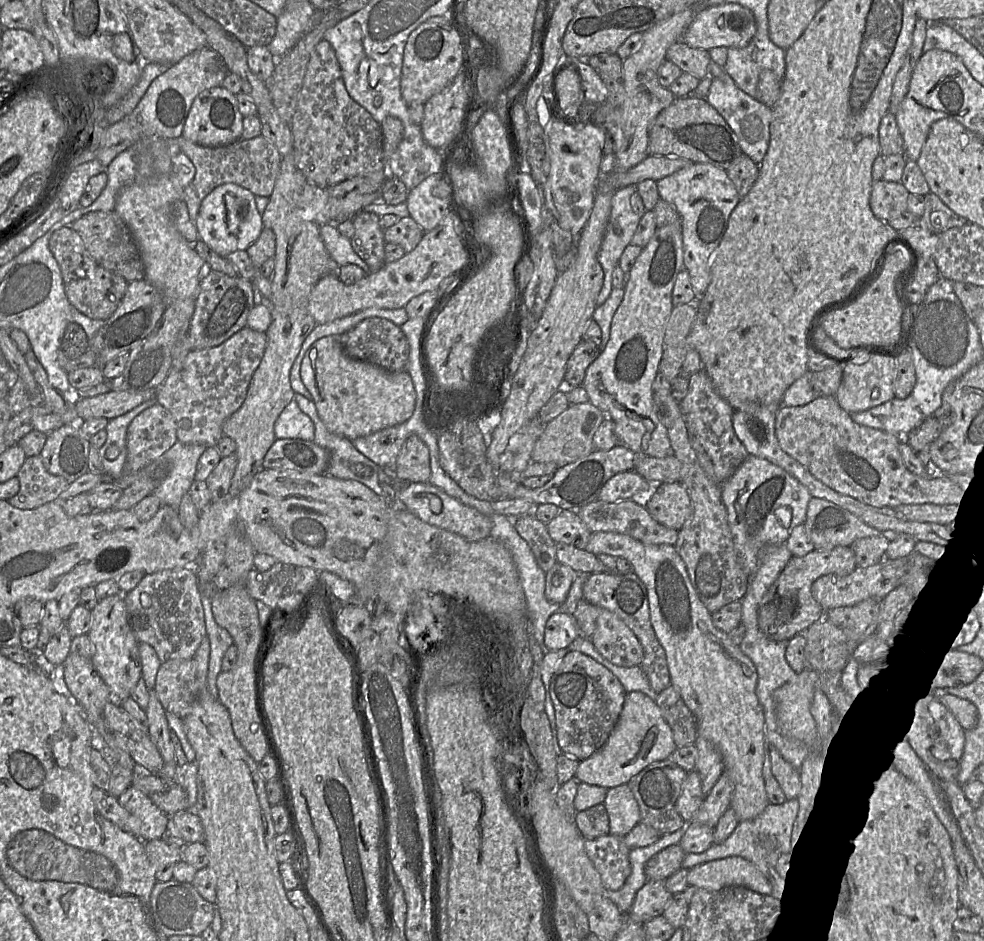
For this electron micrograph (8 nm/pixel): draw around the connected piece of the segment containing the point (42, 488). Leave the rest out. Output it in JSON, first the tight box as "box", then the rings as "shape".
{"box":[7,455,69,509],"shape":[[[40,455],[26,457],[17,473],[19,491],[7,500],[19,509],[34,509],[56,500],[69,482],[47,471]]]}

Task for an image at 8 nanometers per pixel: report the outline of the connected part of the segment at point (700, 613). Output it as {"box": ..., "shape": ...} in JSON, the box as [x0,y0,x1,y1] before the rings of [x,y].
{"box":[585,532,768,822],"shape":[[[615,532],[592,533],[585,548],[594,555],[607,554],[625,558],[633,566],[633,572],[646,586],[650,608],[651,625],[666,653],[672,685],[681,695],[684,703],[694,715],[697,735],[708,740],[721,754],[723,771],[734,783],[729,808],[732,808],[739,822],[751,820],[768,806],[763,778],[765,753],[765,720],[762,706],[756,695],[757,671],[752,661],[712,622],[712,614],[706,609],[692,586],[686,566],[672,545],[648,545],[628,535]]]}

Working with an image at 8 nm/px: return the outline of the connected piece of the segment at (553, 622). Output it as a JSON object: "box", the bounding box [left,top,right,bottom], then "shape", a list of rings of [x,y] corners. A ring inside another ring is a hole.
{"box":[544,612,581,651],"shape":[[[556,612],[547,620],[544,646],[550,651],[564,649],[579,636],[581,632],[574,616]]]}

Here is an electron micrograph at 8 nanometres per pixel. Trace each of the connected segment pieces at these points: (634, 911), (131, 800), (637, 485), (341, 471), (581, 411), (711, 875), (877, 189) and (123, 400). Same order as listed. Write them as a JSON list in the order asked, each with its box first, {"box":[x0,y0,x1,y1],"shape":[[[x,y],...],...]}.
[{"box":[630,881,673,923],"shape":[[[646,881],[636,893],[630,909],[630,918],[639,923],[663,915],[673,895],[666,889],[665,881]]]},{"box":[118,785,170,842],"shape":[[[131,785],[118,800],[139,822],[139,833],[135,836],[143,842],[163,837],[170,816],[158,808],[146,794]]]},{"box":[598,471,651,503],"shape":[[[625,471],[611,477],[601,488],[598,500],[613,503],[631,500],[640,491],[650,491],[651,483],[633,471]]]},{"box":[295,393,385,497],"shape":[[[296,393],[295,399],[302,412],[308,415],[315,425],[313,442],[330,454],[326,474],[357,481],[378,496],[385,497],[379,481],[380,466],[358,451],[350,439],[331,433],[321,421],[313,400],[308,400],[300,393]]]},{"box":[532,402,611,467],"shape":[[[589,402],[576,405],[569,405],[569,407],[564,412],[562,412],[560,415],[558,415],[555,419],[553,419],[546,425],[543,434],[539,437],[534,446],[532,452],[532,461],[553,462],[558,467],[563,467],[584,456],[589,455],[595,450],[593,445],[593,436],[599,428],[600,424],[605,419],[611,418],[608,418],[608,416],[603,411],[601,411],[599,408],[595,407]]]},{"box":[688,856,771,895],"shape":[[[730,856],[701,864],[689,870],[688,887],[717,892],[729,887],[744,887],[762,895],[771,895],[768,880],[751,862]]]},{"box":[870,180,908,223],"shape":[[[879,180],[872,185],[870,209],[877,219],[887,223],[907,211],[908,196],[901,182]]]},{"box":[75,390,156,421],"shape":[[[111,390],[95,397],[82,398],[76,401],[75,410],[78,421],[92,418],[111,420],[133,410],[143,402],[156,397],[156,390],[142,392]]]}]

